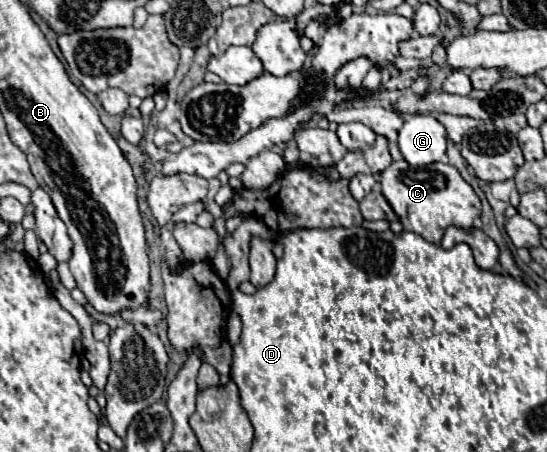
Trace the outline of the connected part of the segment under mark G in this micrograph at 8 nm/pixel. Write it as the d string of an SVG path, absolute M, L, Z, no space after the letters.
M411 115L399 129L397 145L409 165L425 167L443 159L447 133L433 115Z

